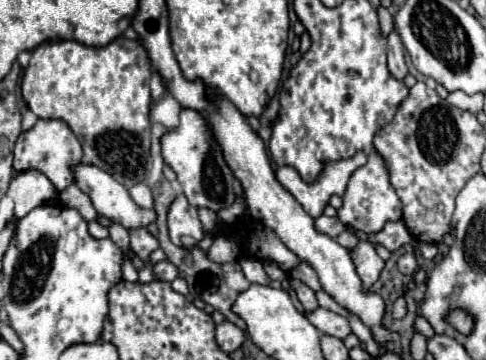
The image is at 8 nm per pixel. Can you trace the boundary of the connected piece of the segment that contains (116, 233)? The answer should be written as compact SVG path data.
M111 223L111 225L109 225L109 237L113 239L113 243L115 243L121 251L125 251L129 257L133 257L133 251L131 251L131 247L129 247L129 231L127 231L125 227Z

